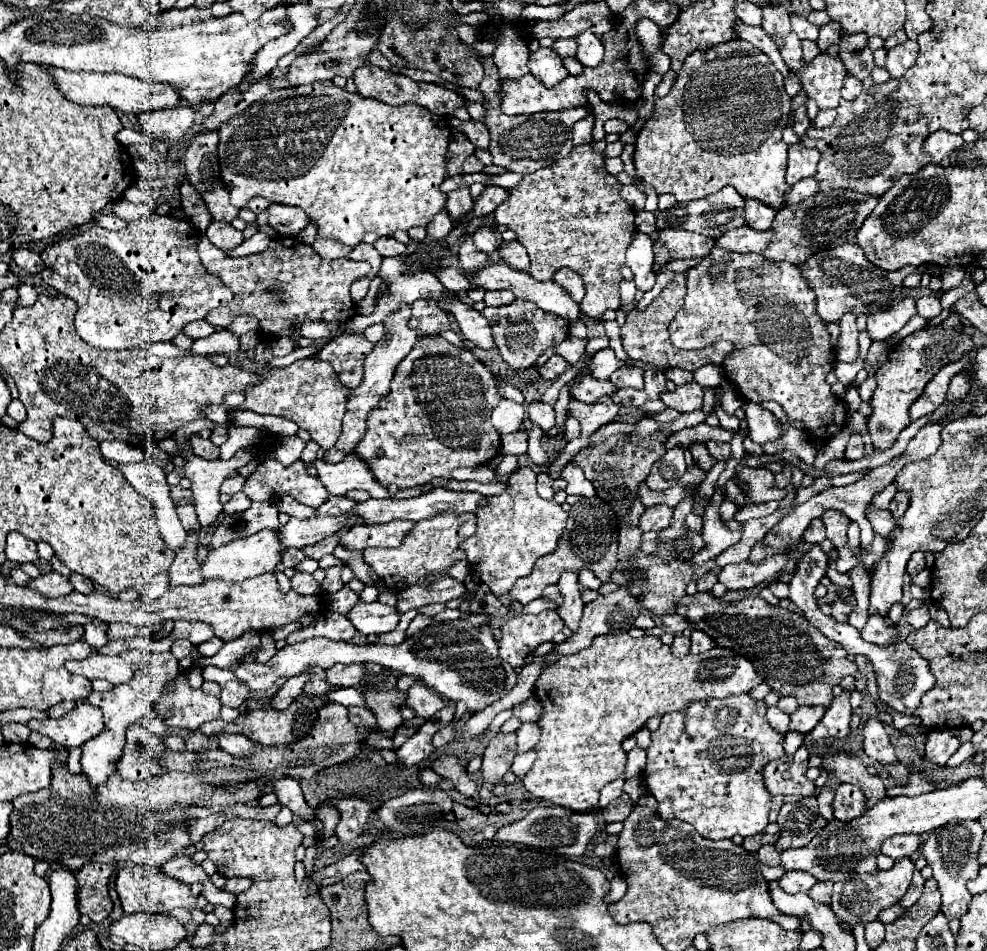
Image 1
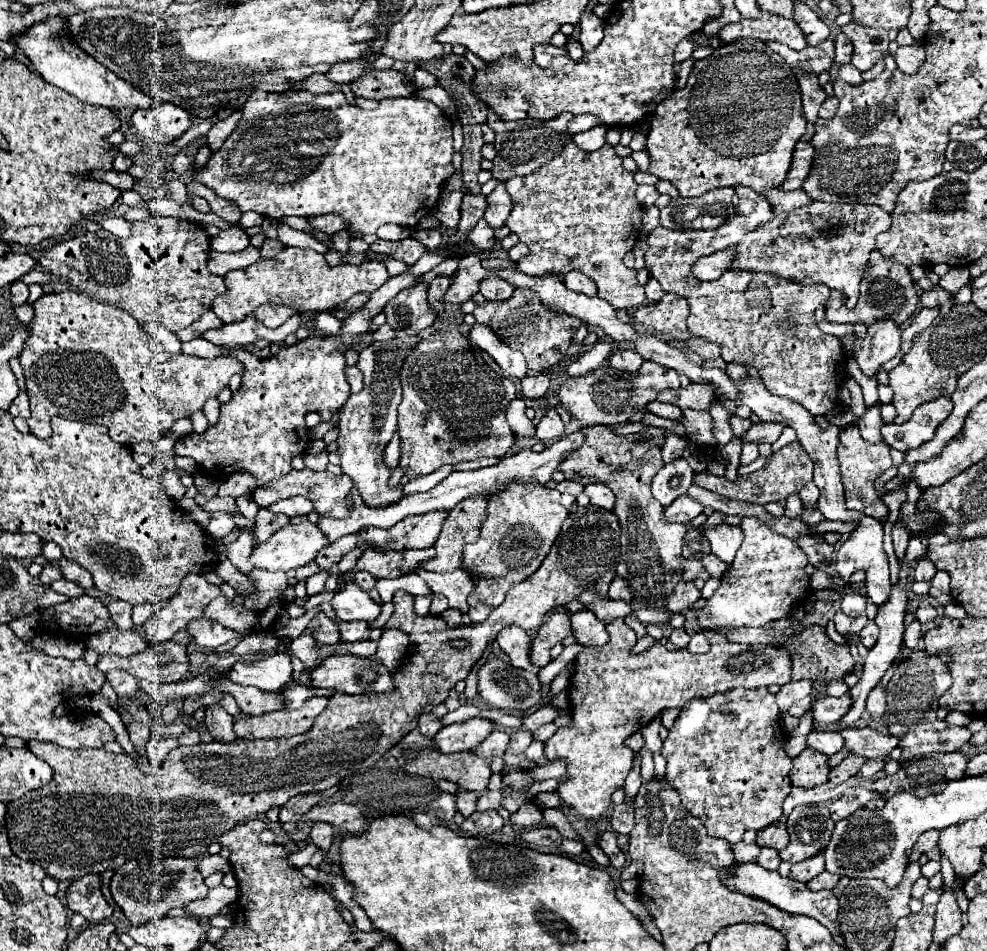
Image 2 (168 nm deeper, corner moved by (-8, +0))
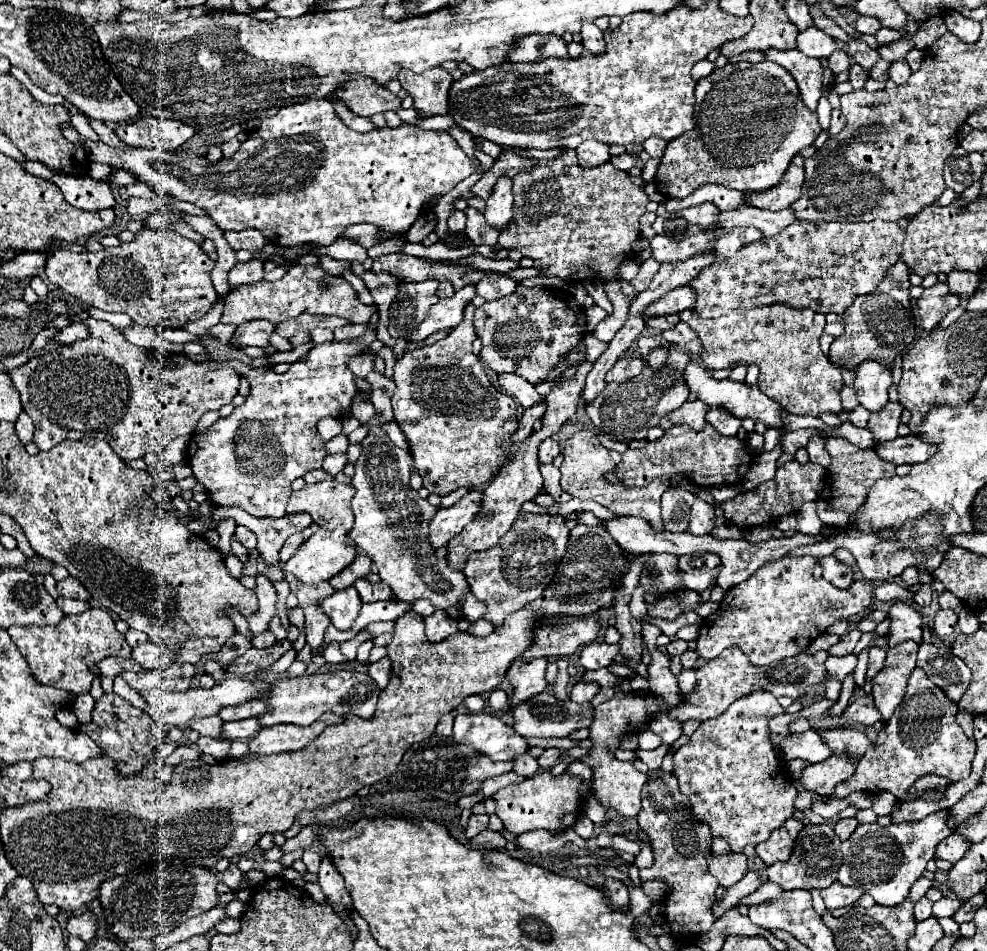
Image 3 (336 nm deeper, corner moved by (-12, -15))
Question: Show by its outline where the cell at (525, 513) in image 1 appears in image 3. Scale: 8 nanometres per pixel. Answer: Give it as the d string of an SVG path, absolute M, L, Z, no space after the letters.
M546 512L526 514L518 516L500 544L492 546L486 552L474 552L472 556L468 556L462 572L468 578L472 594L478 600L486 602L488 612L484 614L484 618L488 622L496 624L498 628L508 614L524 608L546 590L556 574L556 566L564 558L568 536L570 530L564 524L562 516L550 516Z

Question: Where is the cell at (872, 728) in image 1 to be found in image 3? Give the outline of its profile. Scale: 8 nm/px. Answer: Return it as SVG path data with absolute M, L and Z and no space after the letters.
M912 640L888 648L884 668L872 680L874 684L872 696L876 700L876 708L882 714L884 722L892 716L894 708L902 702L906 694L910 672L916 668L916 652L918 644L912 644Z

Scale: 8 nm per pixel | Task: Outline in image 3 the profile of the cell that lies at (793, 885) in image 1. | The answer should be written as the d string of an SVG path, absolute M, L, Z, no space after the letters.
M834 882L830 888L820 892L826 908L834 910L834 908L844 908L844 906L852 906L856 900L860 900L864 896L864 890L858 886L844 886L840 882Z

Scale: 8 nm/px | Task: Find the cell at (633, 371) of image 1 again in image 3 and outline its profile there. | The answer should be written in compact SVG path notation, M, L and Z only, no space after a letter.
M620 358L606 374L606 382L626 382L638 376L644 368L642 358Z

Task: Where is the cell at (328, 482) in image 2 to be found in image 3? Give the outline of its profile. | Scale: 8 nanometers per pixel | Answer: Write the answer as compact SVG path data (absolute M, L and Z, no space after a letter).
M334 478L318 484L306 484L302 490L294 492L288 500L288 514L308 512L320 528L352 528L354 516L350 500L356 494L354 486L340 484Z

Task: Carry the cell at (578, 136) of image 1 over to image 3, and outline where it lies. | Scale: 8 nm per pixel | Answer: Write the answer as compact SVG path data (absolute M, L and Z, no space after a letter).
M586 140L582 142L578 148L576 148L576 154L578 154L578 164L582 168L594 168L594 166L600 166L604 162L610 160L610 154L608 154L608 144L602 144L602 142L596 142L596 140Z

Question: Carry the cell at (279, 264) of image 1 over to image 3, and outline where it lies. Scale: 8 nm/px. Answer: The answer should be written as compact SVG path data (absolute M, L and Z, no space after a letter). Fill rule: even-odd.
M294 266L278 282L260 280L256 284L250 284L250 286L246 284L246 286L240 286L234 292L230 292L228 298L226 298L220 322L240 326L244 322L250 322L250 320L256 320L256 318L264 318L264 320L270 320L270 322L278 324L278 322L284 322L288 318L300 316L304 312L308 312L308 314L340 316L340 318L346 318L350 322L368 322L372 312L374 312L374 306L364 306L358 300L356 290L344 278L326 276L324 270L320 270L316 266ZM322 278L330 280L330 288L328 290L322 290L318 286L318 282Z

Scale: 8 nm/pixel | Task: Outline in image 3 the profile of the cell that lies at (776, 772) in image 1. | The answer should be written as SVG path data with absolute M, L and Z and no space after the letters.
M834 754L820 764L808 764L802 770L800 782L806 790L816 792L818 796L834 794L834 786L848 780L856 770L858 760L848 758L848 754Z

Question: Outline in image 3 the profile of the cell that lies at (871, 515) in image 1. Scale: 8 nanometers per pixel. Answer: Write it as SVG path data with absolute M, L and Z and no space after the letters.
M828 438L826 450L832 456L832 462L826 470L824 490L816 498L816 514L828 526L844 526L848 524L850 514L854 514L856 508L860 508L860 504L864 502L868 488L880 478L896 476L896 466L874 456L874 450L860 450L844 438Z

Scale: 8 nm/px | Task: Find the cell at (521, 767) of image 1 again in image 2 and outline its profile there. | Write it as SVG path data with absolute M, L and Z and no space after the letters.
M532 741L532 745L524 751L526 759L530 759L534 763L538 763L542 759L542 753L544 753L544 743L540 743L540 741Z

